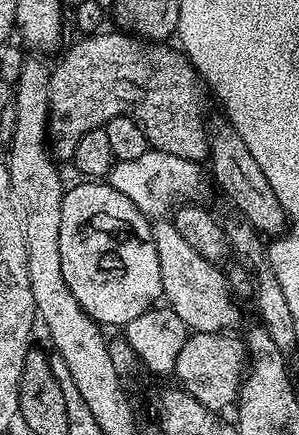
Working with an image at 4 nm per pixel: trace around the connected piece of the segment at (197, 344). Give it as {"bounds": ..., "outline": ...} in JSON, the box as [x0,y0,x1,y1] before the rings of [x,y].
{"bounds":[174,331,246,413],"outline":[[[231,331],[227,332],[192,332],[188,336],[185,345],[182,346],[181,353],[178,354],[177,364],[174,371],[175,378],[179,387],[189,392],[202,406],[210,410],[223,413],[224,408],[231,409],[240,399],[240,386],[244,383],[246,375],[246,344],[243,339],[240,340]]]}

